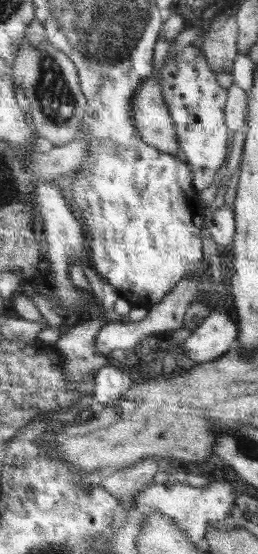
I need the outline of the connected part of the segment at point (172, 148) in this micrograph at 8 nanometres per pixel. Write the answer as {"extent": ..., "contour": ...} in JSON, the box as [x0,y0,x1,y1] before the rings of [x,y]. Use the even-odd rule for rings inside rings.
{"extent":[134,78,182,156],"contour":[[[154,78],[142,84],[142,90],[134,100],[134,126],[142,136],[142,142],[146,142],[150,148],[170,156],[180,154],[182,144],[178,142],[176,134],[178,124],[174,122],[162,86],[158,86]]]}

